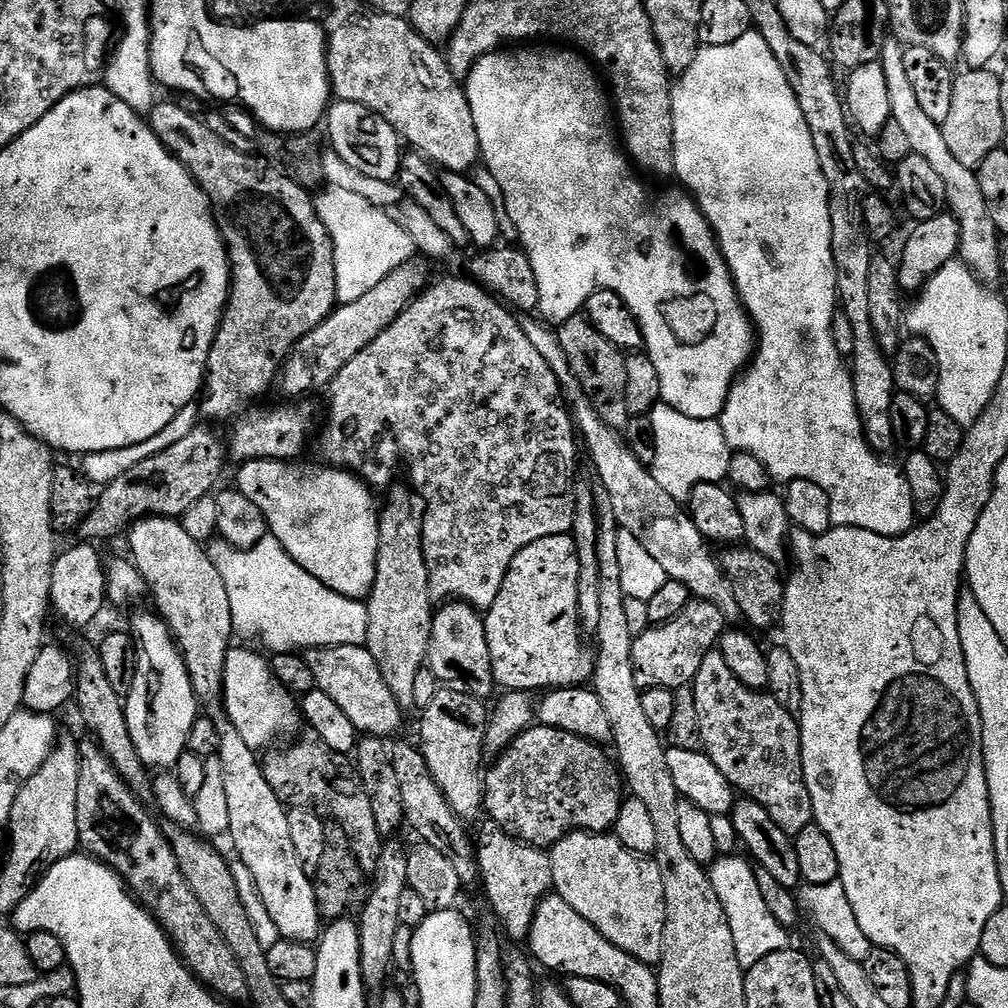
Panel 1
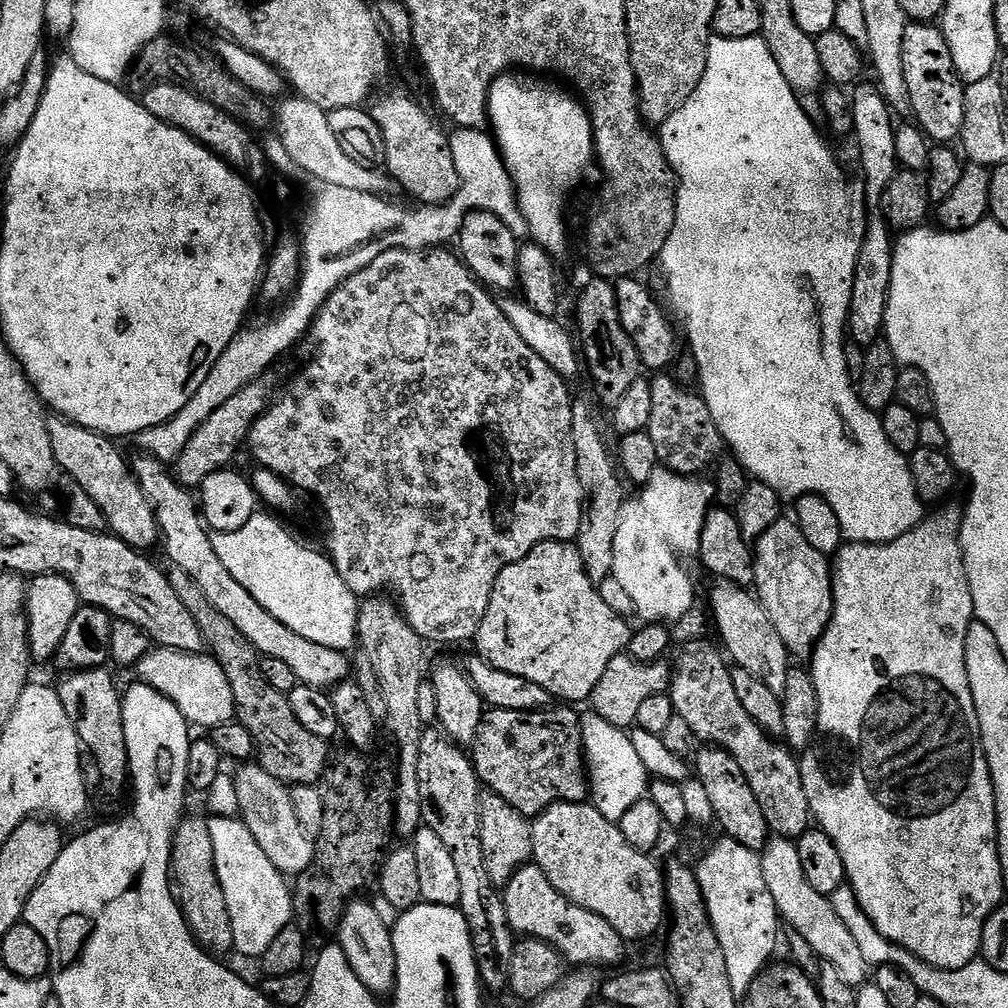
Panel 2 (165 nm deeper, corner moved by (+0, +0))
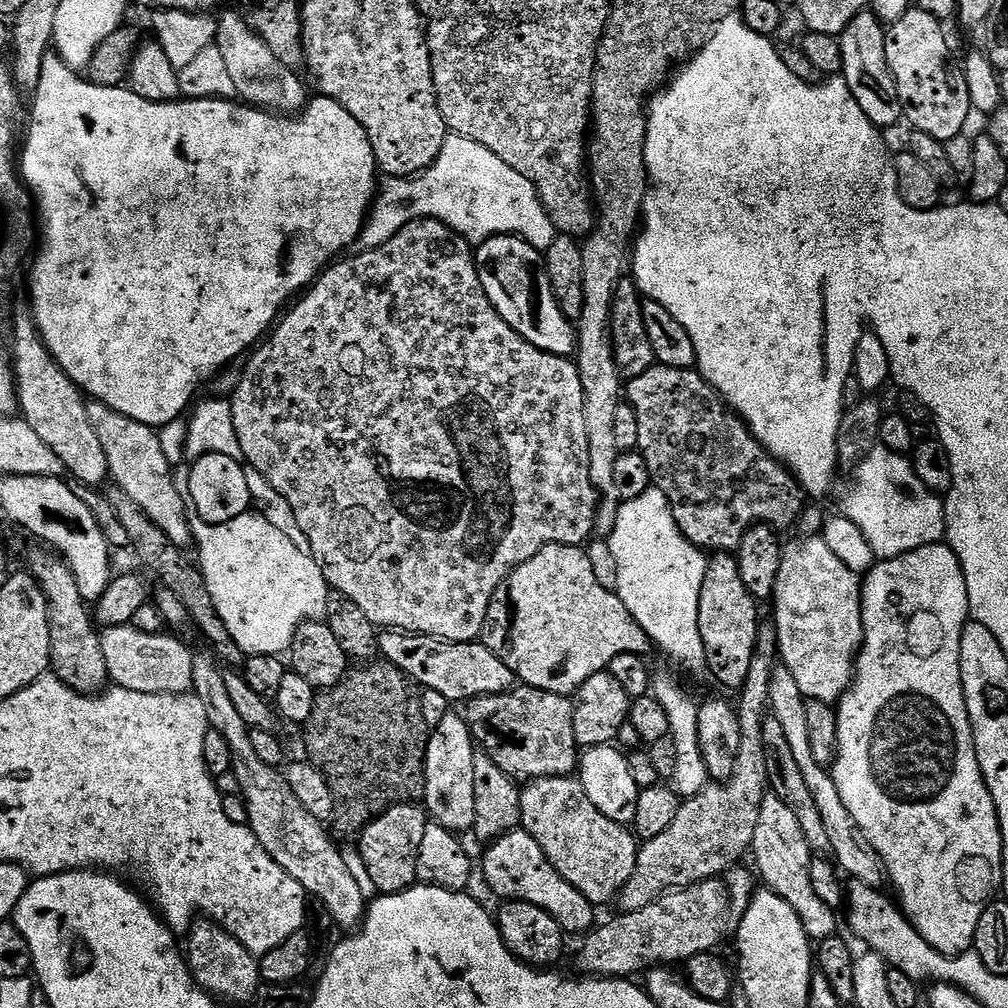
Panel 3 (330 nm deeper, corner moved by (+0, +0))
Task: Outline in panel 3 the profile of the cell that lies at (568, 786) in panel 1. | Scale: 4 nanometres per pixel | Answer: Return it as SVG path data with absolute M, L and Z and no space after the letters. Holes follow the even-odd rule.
M527 686L502 694L475 696L467 701L466 719L472 739L498 765L498 770L517 782L555 776L572 776L578 768L572 700Z

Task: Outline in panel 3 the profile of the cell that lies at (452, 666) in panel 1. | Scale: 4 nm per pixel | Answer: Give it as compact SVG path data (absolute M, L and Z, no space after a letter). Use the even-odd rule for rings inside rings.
M448 711L442 722L431 729L424 763L424 799L426 811L435 823L457 834L474 826L474 754L478 750L472 731L463 715Z

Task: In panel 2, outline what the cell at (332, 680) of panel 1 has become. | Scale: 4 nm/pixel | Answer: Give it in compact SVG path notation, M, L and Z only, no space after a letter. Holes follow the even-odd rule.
M147 454L137 457L131 461L132 472L142 486L142 494L146 494L156 511L162 545L170 563L178 566L178 570L186 570L186 574L202 586L202 594L206 594L207 600L245 636L246 642L255 646L261 657L280 659L294 670L297 681L306 686L331 690L337 684L345 683L349 679L349 657L326 646L318 646L318 642L310 642L310 638L302 638L302 634L294 634L290 626L282 626L274 614L262 610L262 606L254 602L254 594L250 594L250 590L222 566L222 558L218 558L214 546L210 546L209 529L202 519L197 497L176 479L169 465Z

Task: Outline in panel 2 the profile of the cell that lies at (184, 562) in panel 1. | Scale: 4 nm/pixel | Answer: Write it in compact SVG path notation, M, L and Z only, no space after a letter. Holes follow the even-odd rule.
M53 415L48 421L50 430L50 447L54 450L57 469L64 476L72 476L94 502L98 502L98 510L106 514L111 535L125 540L129 546L137 550L148 550L152 543L161 539L160 527L156 521L156 511L152 503L142 494L142 486L132 472L131 463L115 448L109 437L103 436L89 428L78 426L63 416Z

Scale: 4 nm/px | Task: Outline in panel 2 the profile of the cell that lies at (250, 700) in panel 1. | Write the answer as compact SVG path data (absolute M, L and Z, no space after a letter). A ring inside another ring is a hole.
M153 647L139 660L134 672L139 679L158 690L188 719L189 725L211 730L230 722L236 715L234 694L230 694L230 682L222 674L222 666L211 655L194 652L176 652L172 648Z

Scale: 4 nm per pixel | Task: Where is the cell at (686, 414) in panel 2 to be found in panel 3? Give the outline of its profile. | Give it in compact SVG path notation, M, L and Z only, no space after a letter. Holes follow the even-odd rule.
M655 363L650 370L646 370L646 374L638 374L638 378L627 381L626 403L632 407L634 414L638 414L638 450L642 454L642 458L646 458L646 466L650 466L653 485L660 488L662 494L666 494L666 498L670 502L670 510L674 514L674 522L678 522L678 530L682 530L684 537L696 548L707 550L712 554L732 554L735 553L737 546L742 542L746 530L753 528L755 524L770 524L777 530L783 530L787 524L795 525L799 521L800 513L806 507L806 493L804 489L800 487L795 476L756 441L754 434L748 429L747 424L706 383L699 371L691 368L671 368L665 364Z

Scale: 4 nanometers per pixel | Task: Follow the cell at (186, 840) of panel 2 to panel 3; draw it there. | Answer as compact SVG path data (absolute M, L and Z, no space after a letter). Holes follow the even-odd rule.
M200 918L193 923L186 933L186 959L188 968L196 980L196 985L228 1004L249 1004L256 998L256 992L262 985L260 979L260 961L252 955L238 938L234 938L221 924L207 918Z

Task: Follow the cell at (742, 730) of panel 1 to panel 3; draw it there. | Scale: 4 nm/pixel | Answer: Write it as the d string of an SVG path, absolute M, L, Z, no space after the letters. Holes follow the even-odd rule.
M551 544L546 546L542 550L538 550L538 554L534 554L534 558L530 558L526 562L522 562L517 568L512 569L512 573L500 583L494 598L490 602L482 633L482 643L494 654L498 654L498 658L502 658L502 662L506 662L506 666L510 666L510 670L515 674L521 685L567 697L575 694L586 682L586 678L594 678L594 674L608 669L610 662L614 662L614 658L618 658L618 654L634 654L635 656L647 657L649 655L648 651L653 651L654 648L646 630L642 630L642 626L638 626L638 622L632 617L630 610L626 610L622 598L616 595L613 589L602 586L602 582L598 582L598 577L594 575L594 566L590 566L587 551L574 544Z

